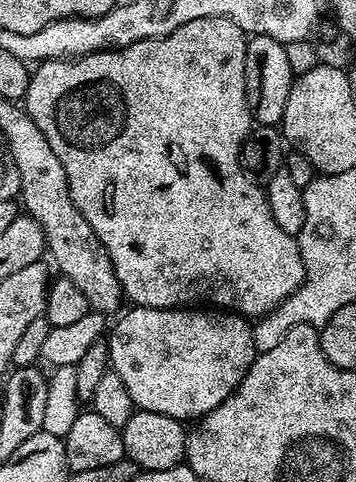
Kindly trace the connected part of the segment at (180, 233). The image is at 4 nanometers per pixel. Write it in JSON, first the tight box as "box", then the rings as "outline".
{"box":[23,18,305,320],"outline":[[[200,18],[175,28],[175,32],[167,36],[139,40],[121,50],[100,50],[94,54],[85,54],[82,58],[51,58],[40,63],[30,73],[23,109],[39,126],[39,131],[43,132],[51,144],[55,156],[59,156],[59,164],[63,164],[63,172],[67,172],[71,200],[75,208],[83,212],[83,220],[91,224],[95,236],[103,244],[115,268],[115,276],[119,276],[121,293],[128,301],[130,298],[133,306],[171,310],[208,304],[210,307],[224,308],[256,320],[283,304],[283,300],[303,284],[305,269],[296,237],[283,232],[283,228],[275,224],[275,216],[271,216],[264,189],[248,178],[239,160],[241,145],[245,143],[245,137],[254,125],[247,104],[246,64],[247,35],[239,28],[238,23],[232,18]]]}

